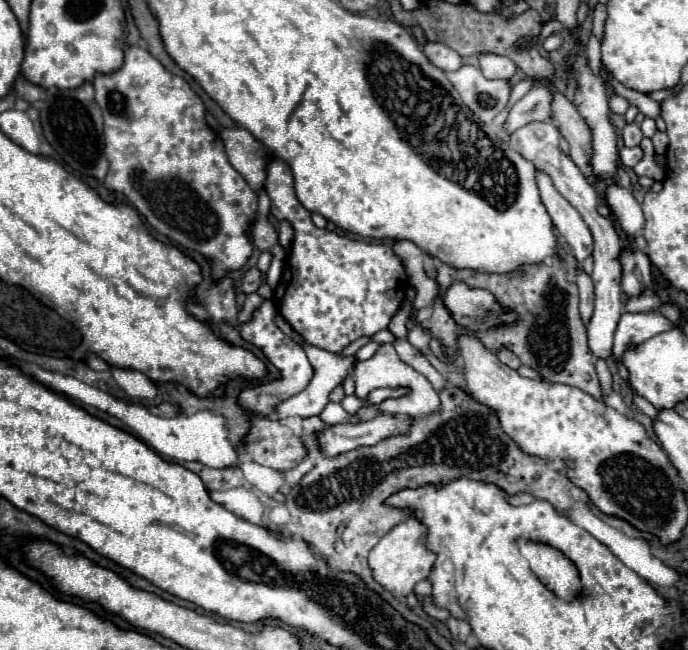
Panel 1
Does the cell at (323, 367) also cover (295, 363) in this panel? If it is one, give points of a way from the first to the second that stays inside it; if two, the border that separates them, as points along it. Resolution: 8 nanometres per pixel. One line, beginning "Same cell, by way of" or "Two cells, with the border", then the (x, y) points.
Two cells, with the border (274, 416), (278, 404), (302, 392), (314, 377), (314, 369), (303, 346)

